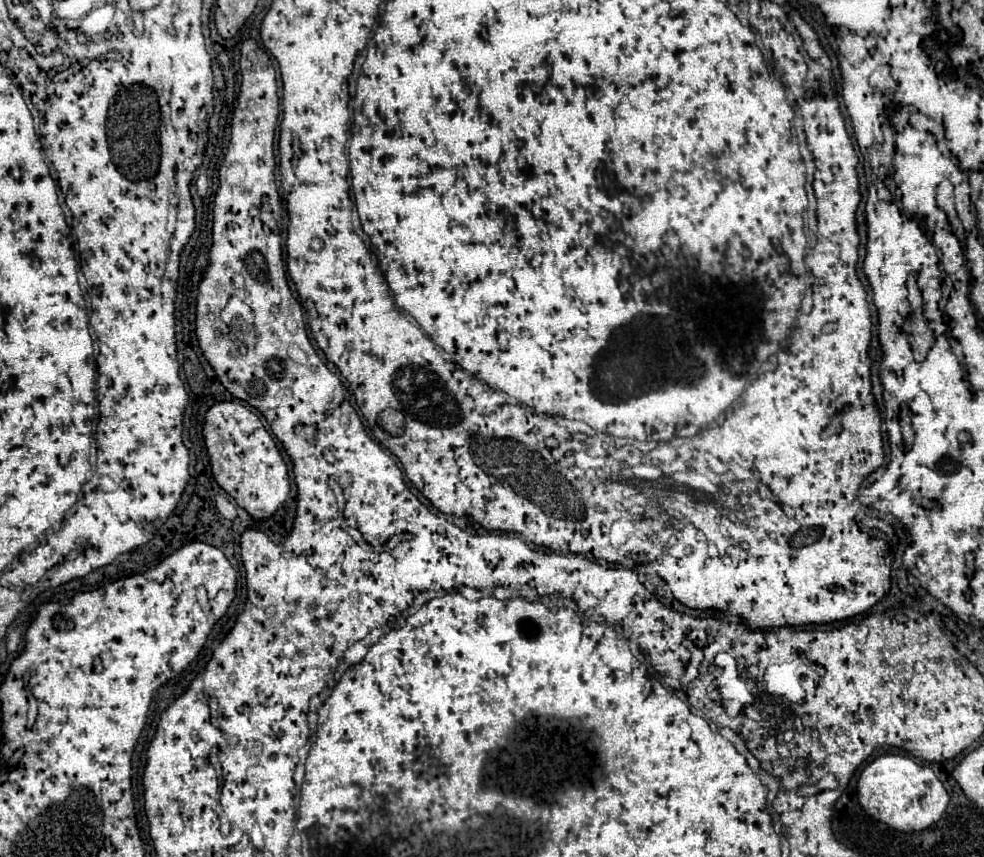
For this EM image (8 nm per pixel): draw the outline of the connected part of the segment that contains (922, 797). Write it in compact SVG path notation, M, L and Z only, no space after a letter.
M899 754L879 756L863 768L857 780L857 798L871 818L901 832L919 832L929 828L941 820L949 804L945 786L929 766L921 766L909 756Z

